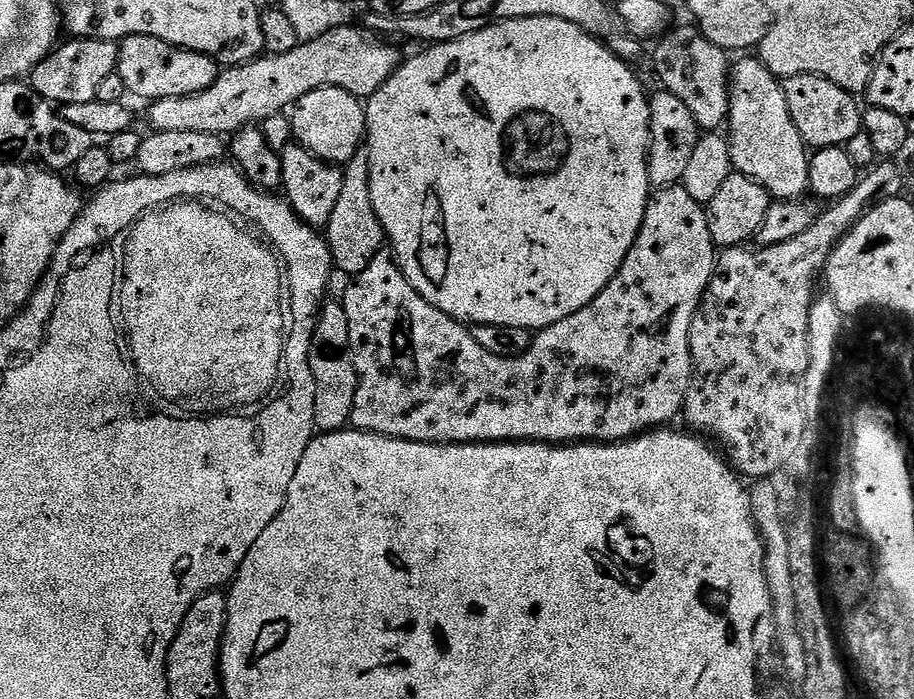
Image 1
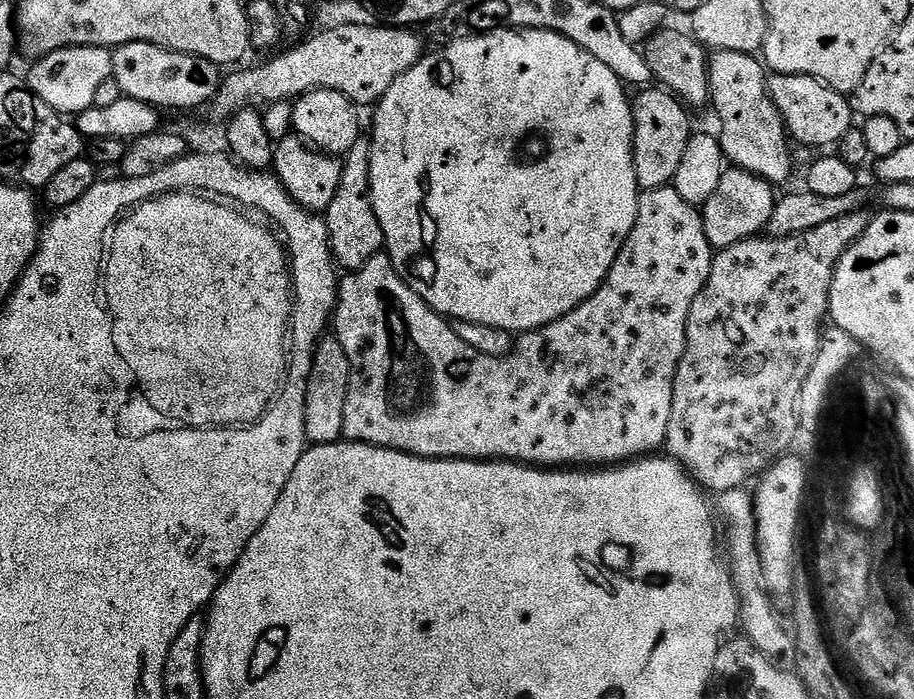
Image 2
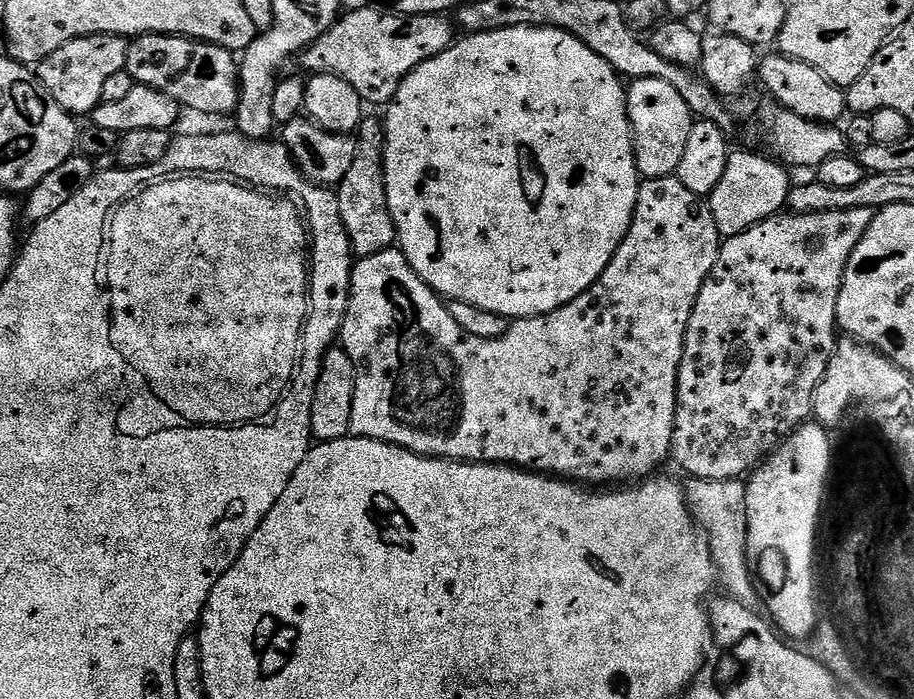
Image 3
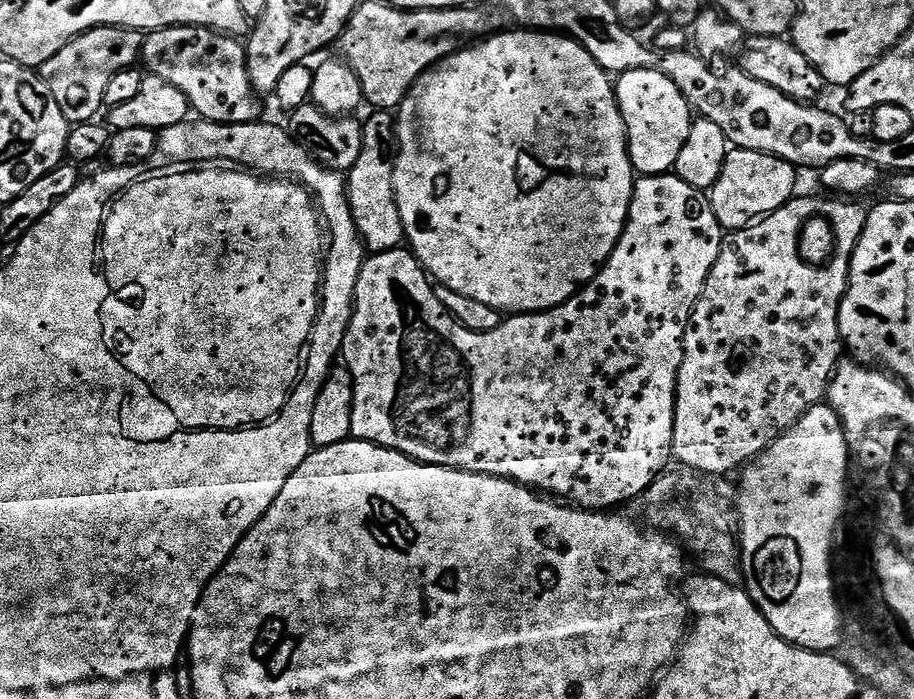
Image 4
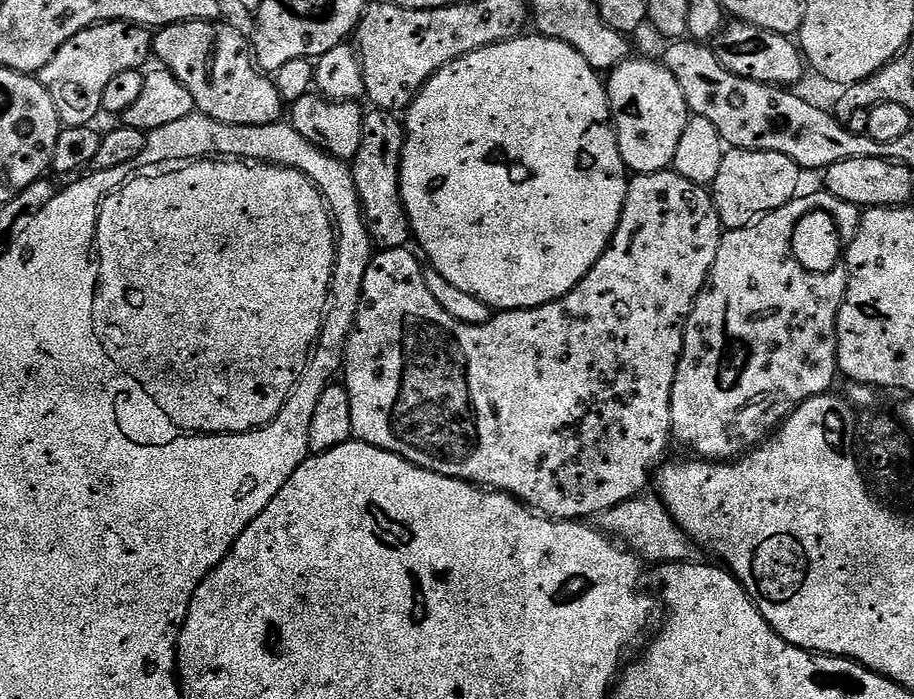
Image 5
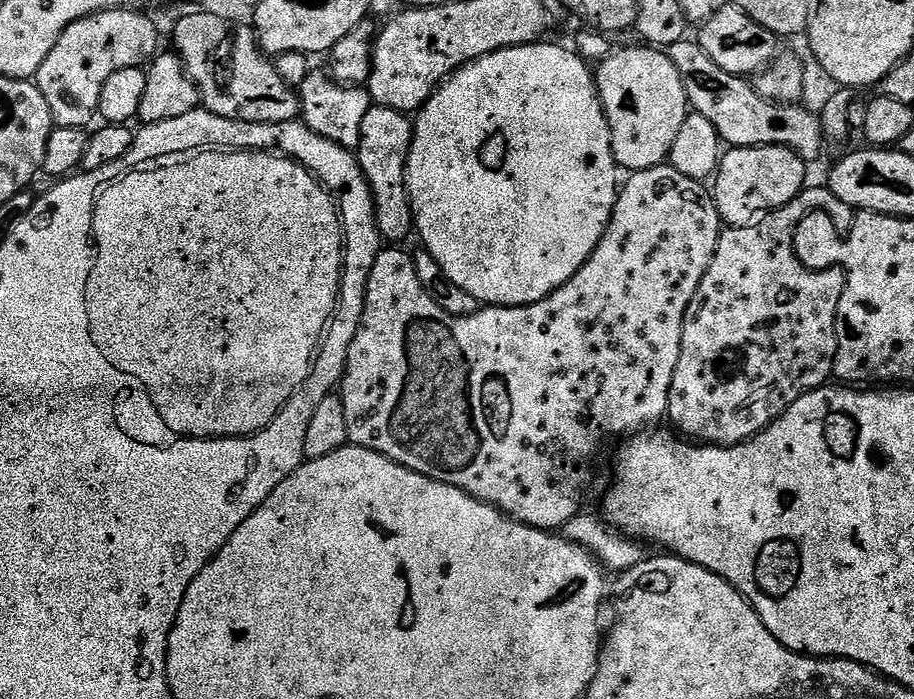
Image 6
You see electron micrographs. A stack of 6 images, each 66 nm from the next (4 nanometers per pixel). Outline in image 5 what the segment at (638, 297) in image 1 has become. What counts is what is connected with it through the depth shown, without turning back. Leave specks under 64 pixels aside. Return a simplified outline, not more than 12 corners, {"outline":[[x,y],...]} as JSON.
{"outline":[[633,175],[570,294],[377,251],[353,437],[580,522],[649,487],[720,216]]}

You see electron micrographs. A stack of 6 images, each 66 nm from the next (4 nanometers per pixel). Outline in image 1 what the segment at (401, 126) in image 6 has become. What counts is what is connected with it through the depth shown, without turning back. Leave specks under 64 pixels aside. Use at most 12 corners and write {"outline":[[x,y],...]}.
{"outline":[[370,162],[343,165],[326,229],[332,262],[355,278],[386,244]]}

